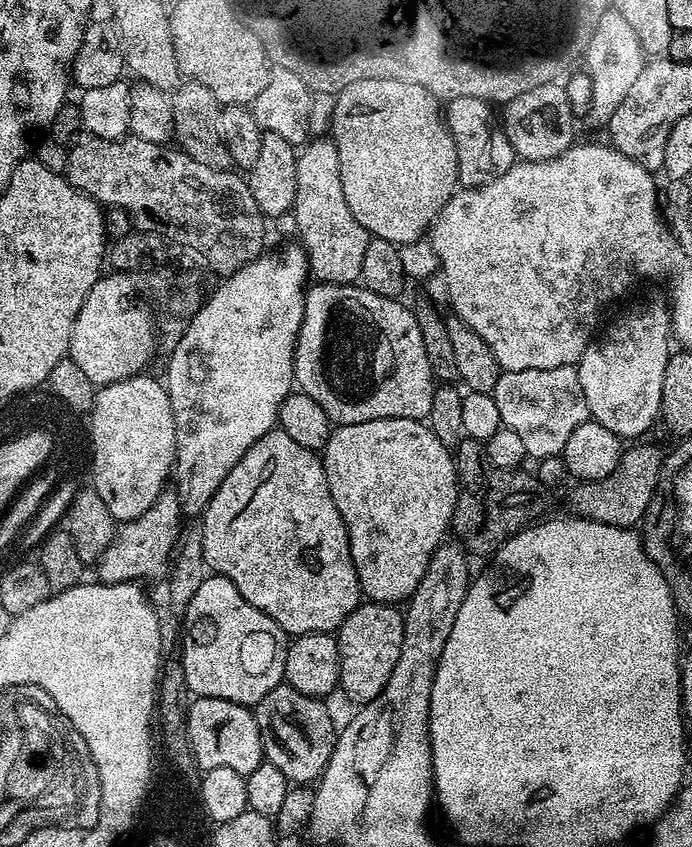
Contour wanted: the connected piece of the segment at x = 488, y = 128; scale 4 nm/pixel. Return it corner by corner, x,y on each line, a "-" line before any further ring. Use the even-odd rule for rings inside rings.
454,98
446,104
448,132
454,138
458,150
458,178
466,188
480,188
486,182
506,174
518,157
506,138
501,121
494,113
493,105
482,98

